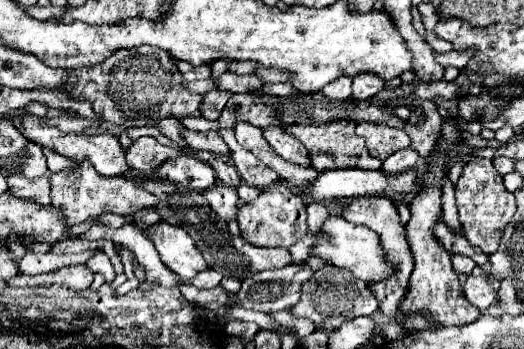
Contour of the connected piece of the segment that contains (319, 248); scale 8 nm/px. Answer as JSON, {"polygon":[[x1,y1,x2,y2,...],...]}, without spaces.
{"polygon":[[329,216,321,232,329,234,329,240,319,240,319,244,313,248,313,256,331,260,337,268,345,268,345,270,353,272,355,278,363,280,365,284,381,282,395,274,395,264,391,260,387,260,387,254,385,254,383,246,379,244,379,236,373,230,369,230,367,226,351,224,341,216]]}

